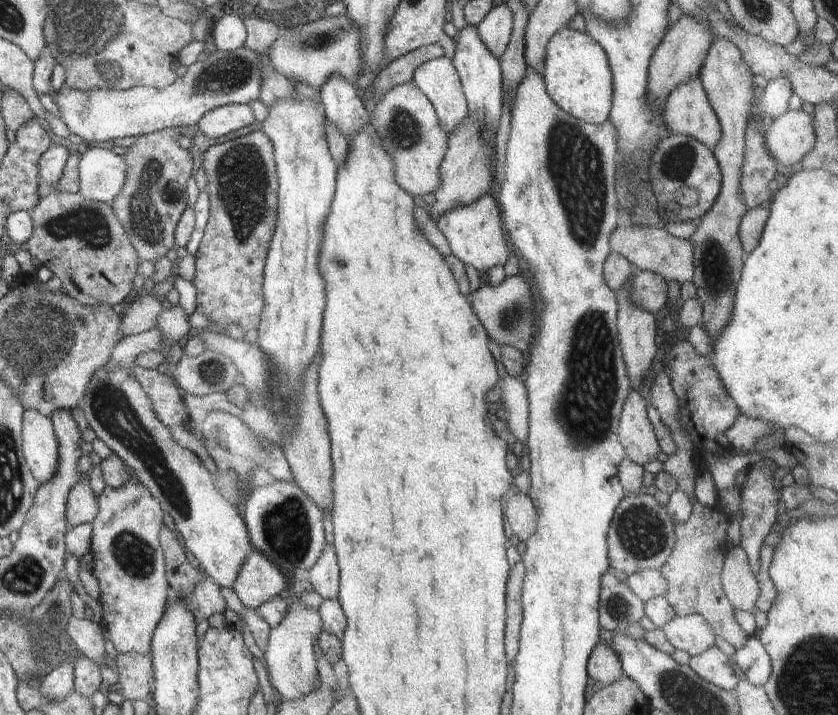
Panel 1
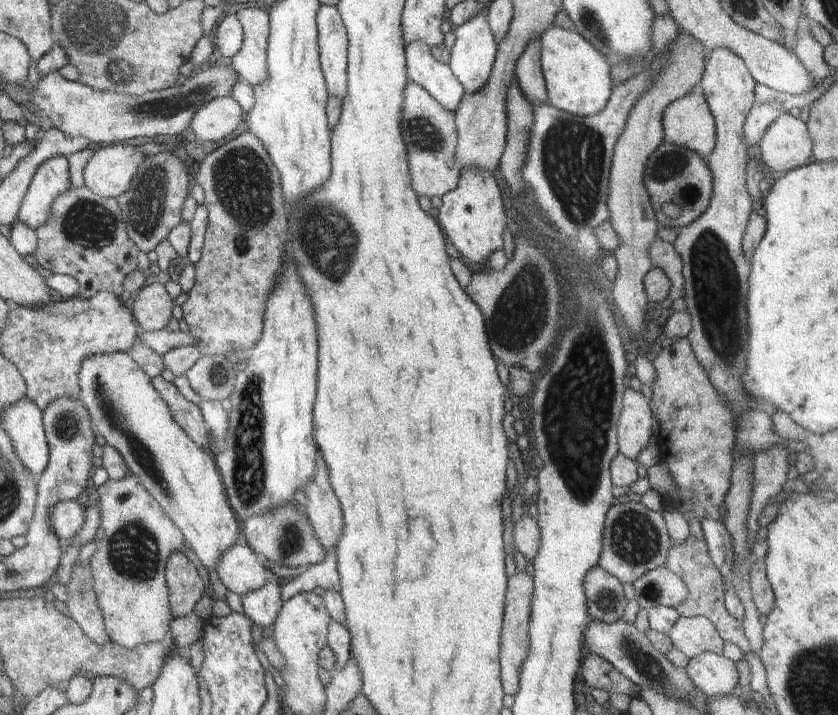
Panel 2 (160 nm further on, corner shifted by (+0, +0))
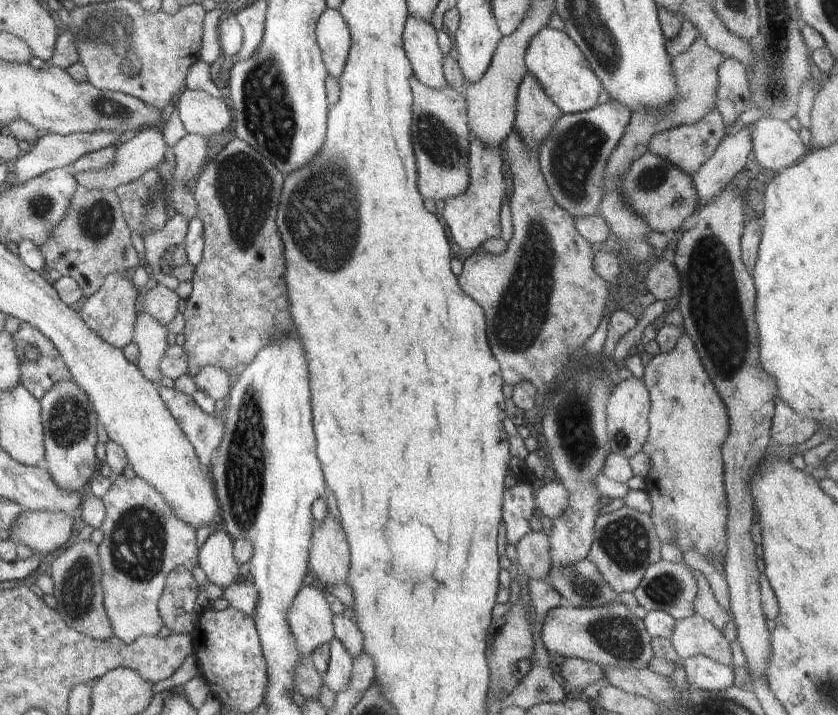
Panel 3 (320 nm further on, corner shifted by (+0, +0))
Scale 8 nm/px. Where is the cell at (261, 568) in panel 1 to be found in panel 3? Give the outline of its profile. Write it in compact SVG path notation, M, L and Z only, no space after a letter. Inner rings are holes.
M223 527L218 528L199 548L197 556L197 563L206 572L209 581L222 588L242 580L240 565L233 555L233 542Z

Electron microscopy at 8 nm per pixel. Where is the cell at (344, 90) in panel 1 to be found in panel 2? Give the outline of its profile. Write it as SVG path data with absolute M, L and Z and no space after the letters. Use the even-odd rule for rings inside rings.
M320 5L317 10L319 63L330 95L340 99L347 89L346 27L337 7Z

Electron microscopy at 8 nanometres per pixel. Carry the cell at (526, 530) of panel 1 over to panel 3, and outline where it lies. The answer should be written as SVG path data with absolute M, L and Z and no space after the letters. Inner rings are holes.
M531 531L516 545L520 572L528 578L545 580L551 569L549 536L544 531Z

